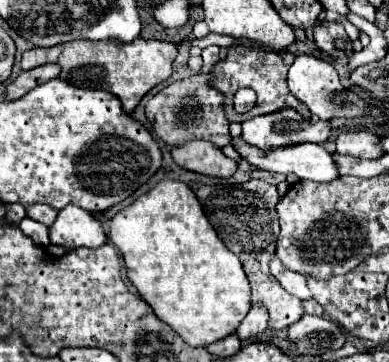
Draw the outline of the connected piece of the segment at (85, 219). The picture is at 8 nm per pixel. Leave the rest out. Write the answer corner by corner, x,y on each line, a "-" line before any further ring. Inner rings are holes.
66,206
58,212
56,222
50,226
50,242
70,250
100,248
106,244
106,234
100,222
78,206

